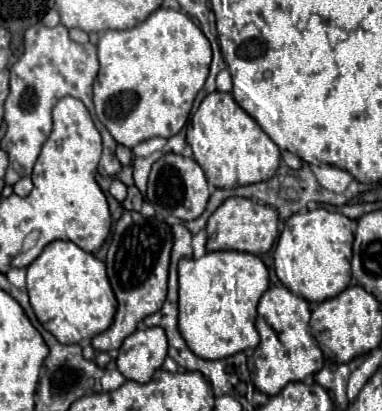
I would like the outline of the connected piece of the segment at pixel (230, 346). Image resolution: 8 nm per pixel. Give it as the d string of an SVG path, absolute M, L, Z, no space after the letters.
M208 252L202 258L182 258L178 264L180 318L178 330L188 348L204 360L222 360L248 348L256 348L256 306L268 290L264 262L248 252Z

